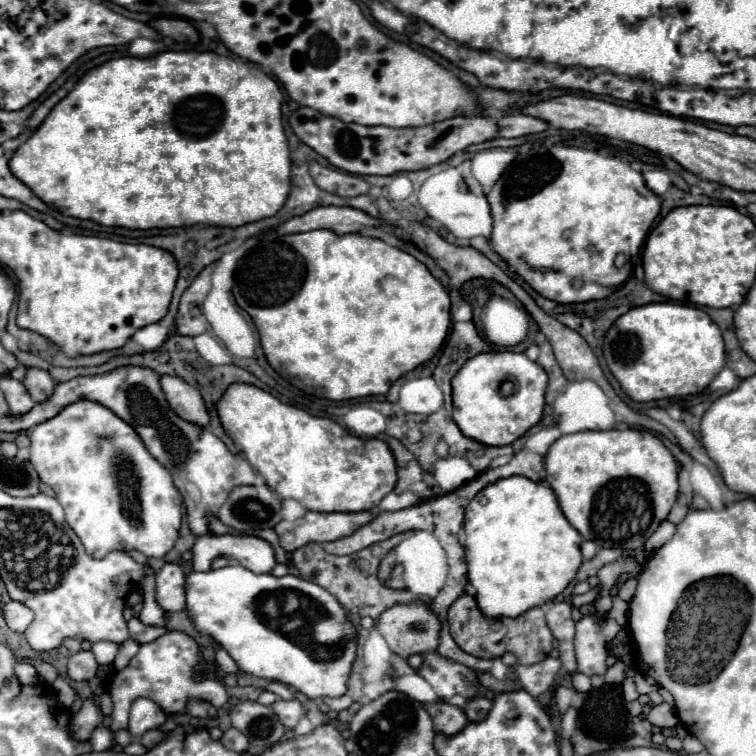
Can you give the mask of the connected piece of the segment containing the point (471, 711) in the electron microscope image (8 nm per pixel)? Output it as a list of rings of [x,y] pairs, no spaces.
[[[472,698],[468,702],[468,706],[464,708],[464,712],[466,712],[470,722],[480,722],[480,720],[484,720],[488,716],[490,708],[492,708],[490,700],[486,700],[486,698]]]

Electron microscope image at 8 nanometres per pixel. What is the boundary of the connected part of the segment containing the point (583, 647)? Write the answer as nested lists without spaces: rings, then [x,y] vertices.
[[[582,616],[576,622],[576,636],[574,636],[574,652],[578,662],[578,672],[586,676],[604,676],[606,666],[606,644],[618,634],[620,626],[608,616]]]

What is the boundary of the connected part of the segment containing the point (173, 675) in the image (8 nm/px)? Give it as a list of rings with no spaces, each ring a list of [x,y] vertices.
[[[166,632],[160,638],[156,638],[154,642],[142,644],[138,654],[130,660],[130,664],[122,672],[114,674],[108,682],[108,692],[114,702],[110,730],[116,732],[116,730],[122,730],[128,726],[130,704],[142,696],[160,704],[160,708],[166,714],[182,712],[190,698],[204,698],[204,700],[212,702],[216,708],[224,706],[228,700],[228,694],[226,694],[226,688],[222,682],[218,682],[218,680],[194,682],[192,680],[192,674],[196,670],[202,670],[198,660],[200,660],[198,658],[198,644],[184,632]]]

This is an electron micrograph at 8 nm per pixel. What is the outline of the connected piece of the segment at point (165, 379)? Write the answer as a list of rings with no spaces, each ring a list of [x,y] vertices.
[[[162,376],[160,382],[162,382],[162,390],[166,394],[166,400],[170,402],[170,406],[174,408],[174,412],[180,418],[184,418],[192,424],[204,426],[204,428],[210,424],[206,404],[196,386],[188,384],[180,376]]]

